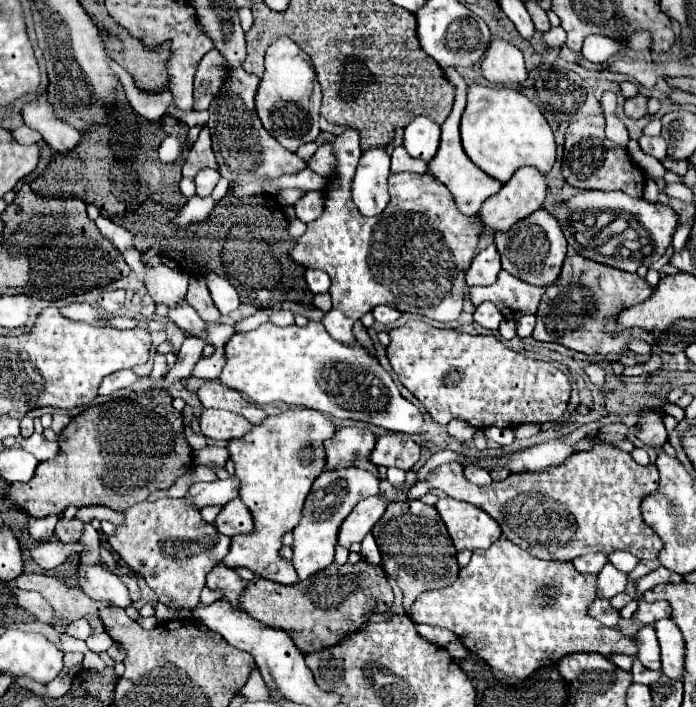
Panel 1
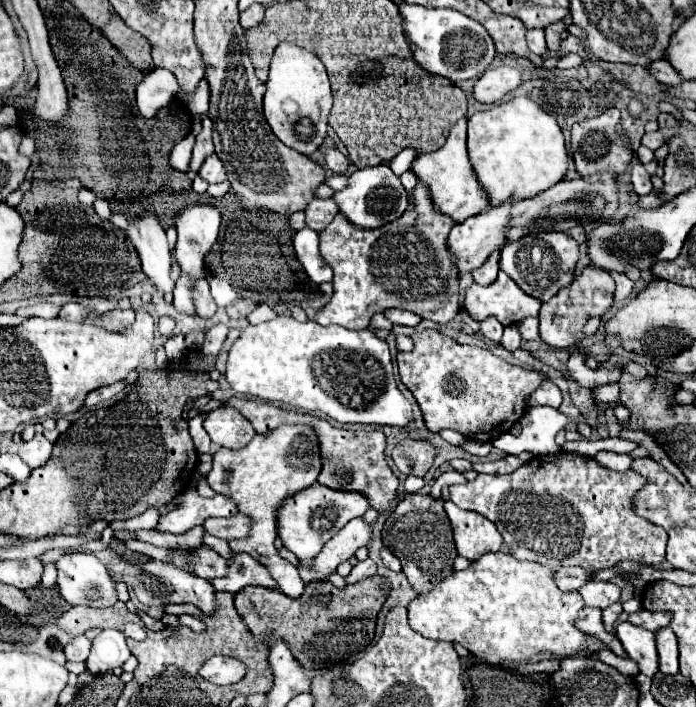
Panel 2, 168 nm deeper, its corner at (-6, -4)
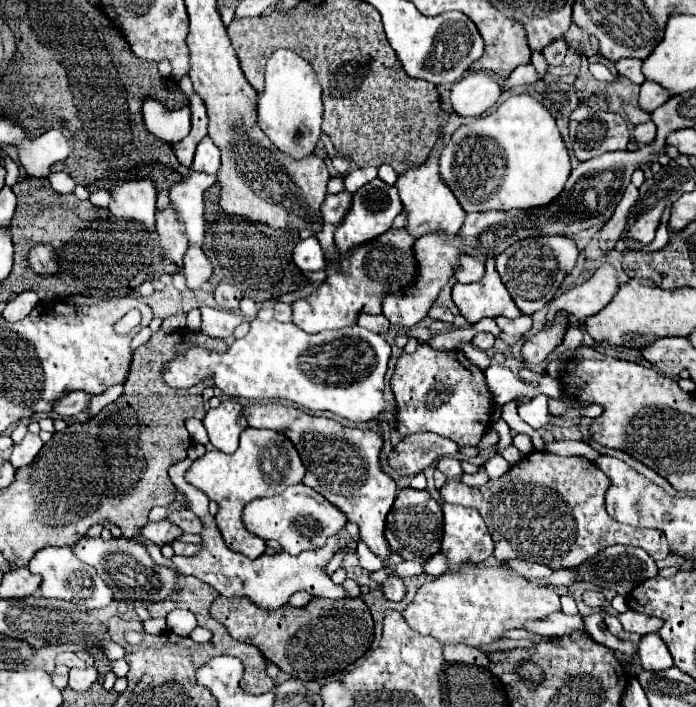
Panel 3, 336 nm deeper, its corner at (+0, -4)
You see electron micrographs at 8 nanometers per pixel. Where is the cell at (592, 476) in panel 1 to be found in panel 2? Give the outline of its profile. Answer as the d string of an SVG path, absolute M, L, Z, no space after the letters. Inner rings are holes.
M558 452L552 456L534 456L526 466L506 476L478 474L470 482L454 484L450 486L450 498L458 508L484 514L488 520L492 520L514 558L532 560L550 570L560 570L564 566L602 570L624 560L656 566L664 562L668 534L664 528L634 514L632 500L644 484L646 478L642 478L642 474L634 470L614 472L598 464L594 458L578 456L572 452Z

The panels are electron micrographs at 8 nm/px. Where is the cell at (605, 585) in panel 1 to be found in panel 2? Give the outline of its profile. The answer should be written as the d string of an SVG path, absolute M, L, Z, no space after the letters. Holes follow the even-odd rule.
M590 580L588 584L584 584L580 588L580 594L586 602L586 606L596 606L596 608L608 608L610 604L620 600L620 586L616 586L614 582L606 582L606 580Z

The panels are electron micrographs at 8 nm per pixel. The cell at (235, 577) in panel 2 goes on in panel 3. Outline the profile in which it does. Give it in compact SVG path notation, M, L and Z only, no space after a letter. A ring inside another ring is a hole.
M184 458L176 464L170 466L170 480L172 484L186 494L188 498L188 508L204 522L204 530L202 530L202 548L200 548L200 554L196 556L190 556L190 558L180 558L180 556L174 556L172 562L174 566L178 568L180 574L190 574L190 576L196 576L200 578L202 582L214 586L220 596L244 596L248 600L252 600L252 604L256 606L262 606L264 610L278 610L280 606L288 604L290 596L298 590L306 590L310 594L316 594L316 596L326 596L326 598L346 598L346 590L342 586L336 586L326 574L324 574L324 568L326 564L332 560L332 556L338 552L338 538L332 536L328 538L326 546L324 548L318 548L318 550L312 550L312 552L302 552L298 556L292 556L288 552L282 552L282 554L274 554L274 556L268 556L268 554L262 554L260 558L256 560L250 560L248 556L242 556L238 552L232 552L224 540L220 538L220 532L216 528L216 522L214 522L214 516L208 512L208 498L196 490L194 486L190 486L184 478L188 466L192 464L190 458Z

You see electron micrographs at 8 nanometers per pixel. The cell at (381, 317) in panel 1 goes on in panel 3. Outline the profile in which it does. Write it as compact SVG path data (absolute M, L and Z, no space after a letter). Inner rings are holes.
M426 234L416 240L416 264L420 264L420 274L416 276L416 286L408 290L408 294L386 294L382 302L382 312L390 320L390 324L396 326L416 326L430 310L434 304L440 288L448 282L448 278L454 276L454 268L458 266L458 256L460 256L460 244L462 238L446 238L444 234Z

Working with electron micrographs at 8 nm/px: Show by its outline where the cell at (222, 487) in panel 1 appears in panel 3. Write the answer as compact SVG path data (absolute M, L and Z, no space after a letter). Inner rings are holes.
M162 520L162 522L154 522L154 524L146 524L142 528L142 534L144 538L148 538L150 542L158 544L158 546L164 546L176 538L182 536L182 532L168 520Z

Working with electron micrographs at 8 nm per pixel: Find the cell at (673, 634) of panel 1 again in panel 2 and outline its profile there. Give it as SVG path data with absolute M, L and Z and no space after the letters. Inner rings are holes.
M666 626L656 632L658 656L660 656L660 672L678 674L678 638Z

